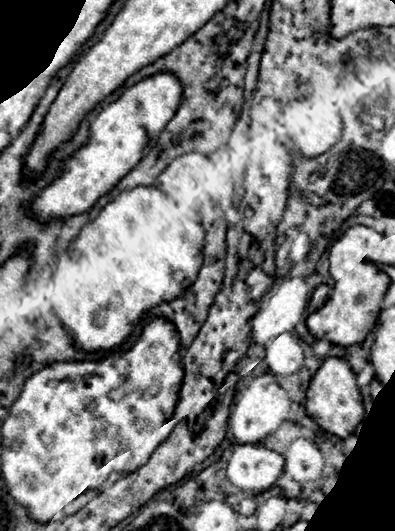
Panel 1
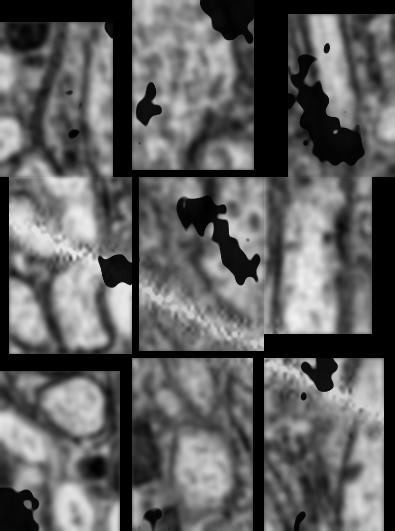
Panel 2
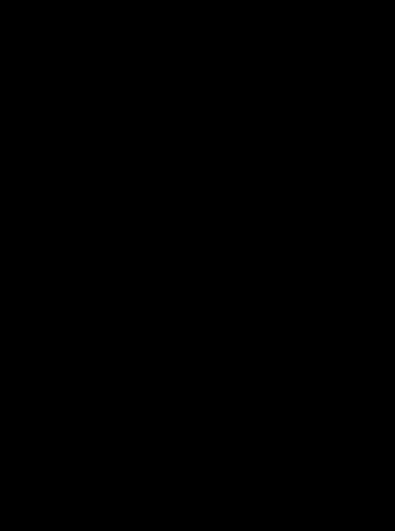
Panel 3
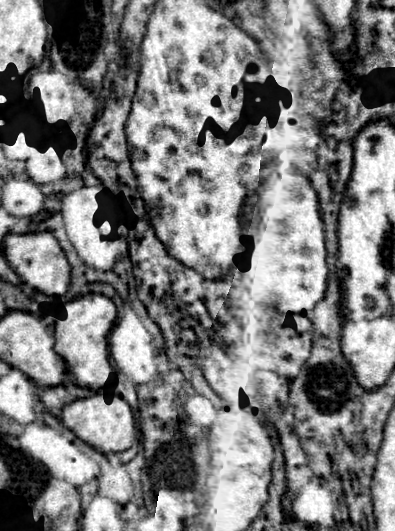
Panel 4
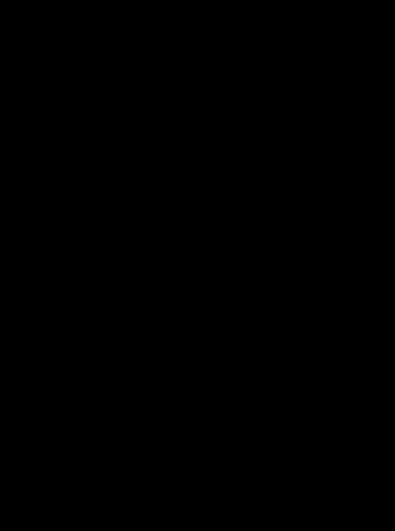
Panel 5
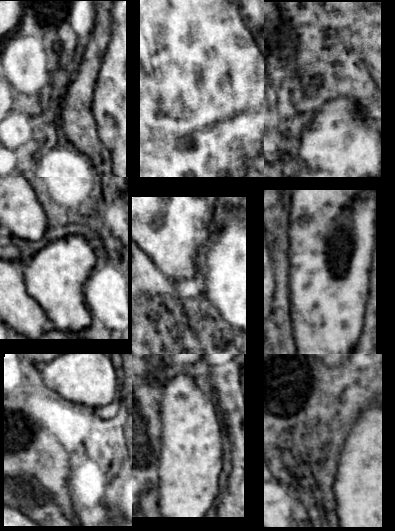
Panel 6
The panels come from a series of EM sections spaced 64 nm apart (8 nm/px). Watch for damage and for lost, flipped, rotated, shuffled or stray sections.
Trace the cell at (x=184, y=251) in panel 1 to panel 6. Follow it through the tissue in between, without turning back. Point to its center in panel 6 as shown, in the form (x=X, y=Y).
(x=240, y=280)

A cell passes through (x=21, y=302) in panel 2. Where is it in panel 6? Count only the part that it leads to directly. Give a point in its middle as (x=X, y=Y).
(x=0, y=286)

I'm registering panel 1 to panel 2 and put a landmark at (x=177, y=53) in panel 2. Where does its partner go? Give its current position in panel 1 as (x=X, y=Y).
(x=64, y=429)

